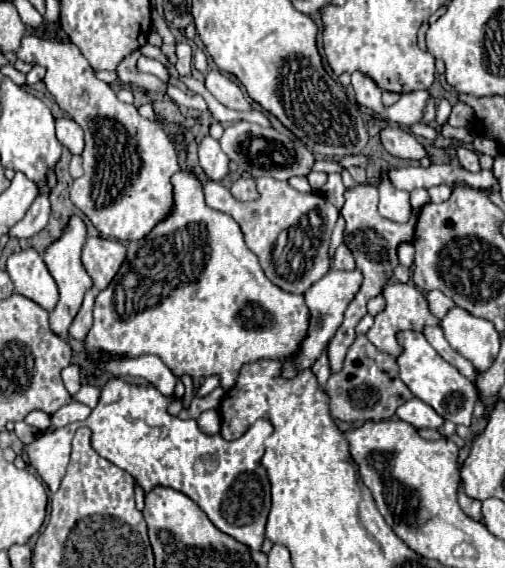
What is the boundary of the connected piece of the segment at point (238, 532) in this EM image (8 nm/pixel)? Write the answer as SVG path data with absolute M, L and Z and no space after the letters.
M113 377L103 385L99 403L85 421L59 429L43 429L39 439L27 445L31 467L47 483L51 493L55 493L69 463L73 433L85 425L93 429L93 449L127 471L145 493L153 487L171 487L185 493L207 513L219 531L259 551L271 509L271 483L261 465L261 457L265 451L263 441L273 433L273 425L267 419L257 419L239 439L225 441L221 433L203 433L195 419L183 421L171 417L167 413L171 401L173 397L165 397L153 385L131 385Z

